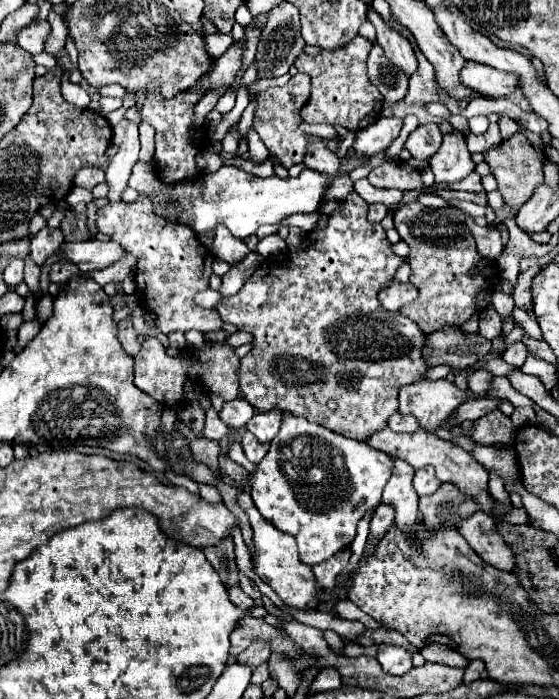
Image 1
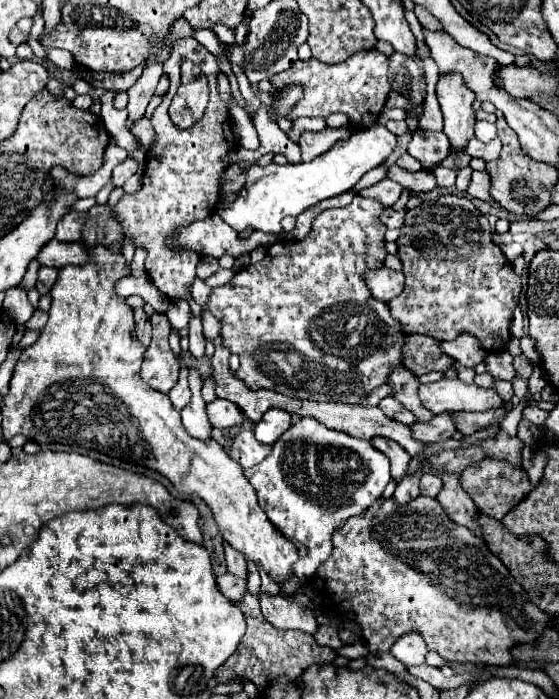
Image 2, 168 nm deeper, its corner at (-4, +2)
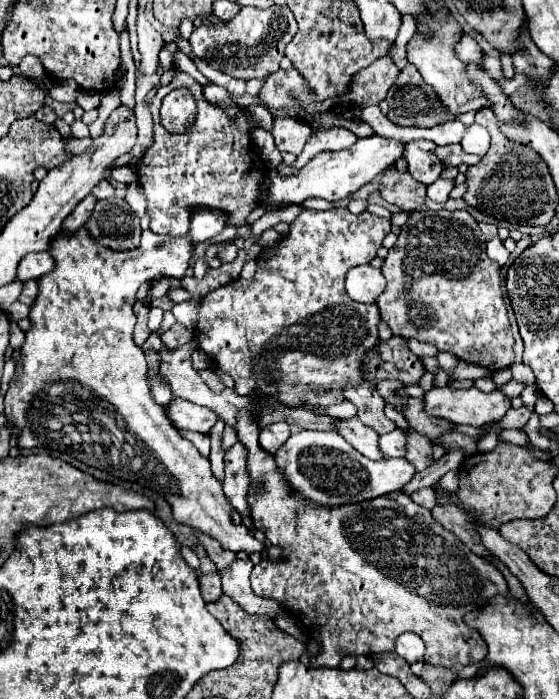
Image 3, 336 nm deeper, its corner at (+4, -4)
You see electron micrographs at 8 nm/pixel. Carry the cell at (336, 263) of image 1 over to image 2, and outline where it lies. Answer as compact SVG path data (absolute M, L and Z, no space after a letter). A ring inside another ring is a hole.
M355 196L345 208L321 212L305 240L279 240L269 246L265 258L235 274L235 278L219 288L213 288L207 306L209 312L223 324L223 344L239 354L241 366L235 374L249 390L269 388L279 394L317 400L361 404L377 386L385 384L395 368L403 366L405 332L399 320L389 312L389 306L375 300L365 284L365 274L385 264L385 224L379 220L383 206L377 200Z

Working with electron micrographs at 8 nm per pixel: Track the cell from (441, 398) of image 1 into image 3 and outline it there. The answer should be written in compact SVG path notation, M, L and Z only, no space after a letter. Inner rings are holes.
M433 388L425 394L425 410L433 416L441 416L453 424L485 426L499 422L511 408L511 398L501 390L481 392L477 388L453 390L453 388Z

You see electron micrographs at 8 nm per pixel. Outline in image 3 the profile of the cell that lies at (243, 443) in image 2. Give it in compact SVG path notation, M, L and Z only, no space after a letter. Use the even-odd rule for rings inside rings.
M237 442L231 450L225 452L225 482L223 492L227 500L239 514L249 514L247 510L247 450Z

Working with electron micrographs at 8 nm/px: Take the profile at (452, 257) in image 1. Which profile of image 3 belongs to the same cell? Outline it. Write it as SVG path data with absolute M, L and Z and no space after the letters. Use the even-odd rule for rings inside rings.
M467 210L411 212L395 246L389 250L381 272L387 278L387 290L377 298L377 306L381 310L381 318L389 324L395 336L433 344L443 352L451 352L459 360L485 366L489 370L503 370L515 362L515 340L501 294L501 272L499 266L487 258L485 236Z

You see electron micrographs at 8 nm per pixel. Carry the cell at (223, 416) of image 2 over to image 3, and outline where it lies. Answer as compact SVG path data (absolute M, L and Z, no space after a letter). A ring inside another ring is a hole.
M173 398L169 402L167 416L171 418L171 424L175 428L179 430L185 428L185 430L203 432L203 434L207 434L217 422L217 414L213 410L207 410L205 406L199 406L199 404L191 404L183 398Z

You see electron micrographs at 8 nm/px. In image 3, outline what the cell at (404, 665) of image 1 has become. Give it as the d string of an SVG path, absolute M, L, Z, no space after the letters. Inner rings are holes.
M405 632L397 638L395 644L395 652L399 656L403 656L409 664L413 662L423 662L423 654L425 654L425 644L421 640L421 636L417 636L415 632Z

